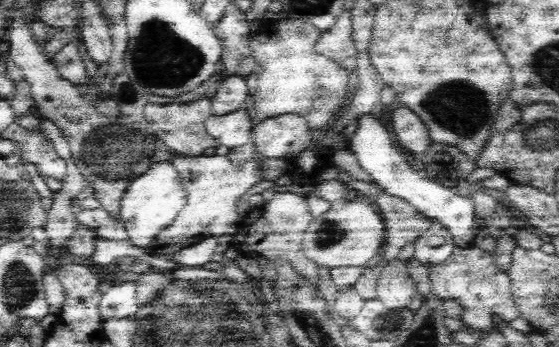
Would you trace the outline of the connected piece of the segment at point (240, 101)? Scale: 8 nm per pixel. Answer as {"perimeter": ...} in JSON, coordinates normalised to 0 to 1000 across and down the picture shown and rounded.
{"perimeter":[[[413,216],[399,228],[385,280],[377,280],[381,331],[403,331],[420,314],[431,314],[442,280],[445,280],[445,256],[435,216]]]}

